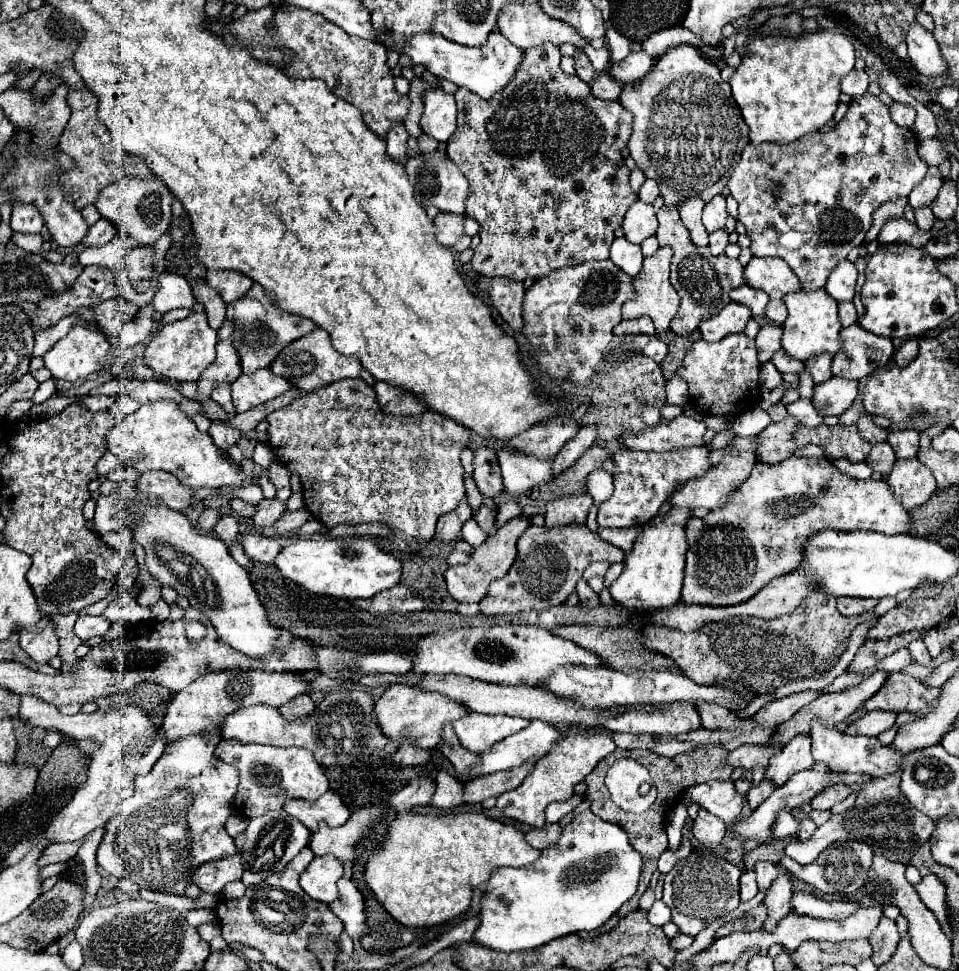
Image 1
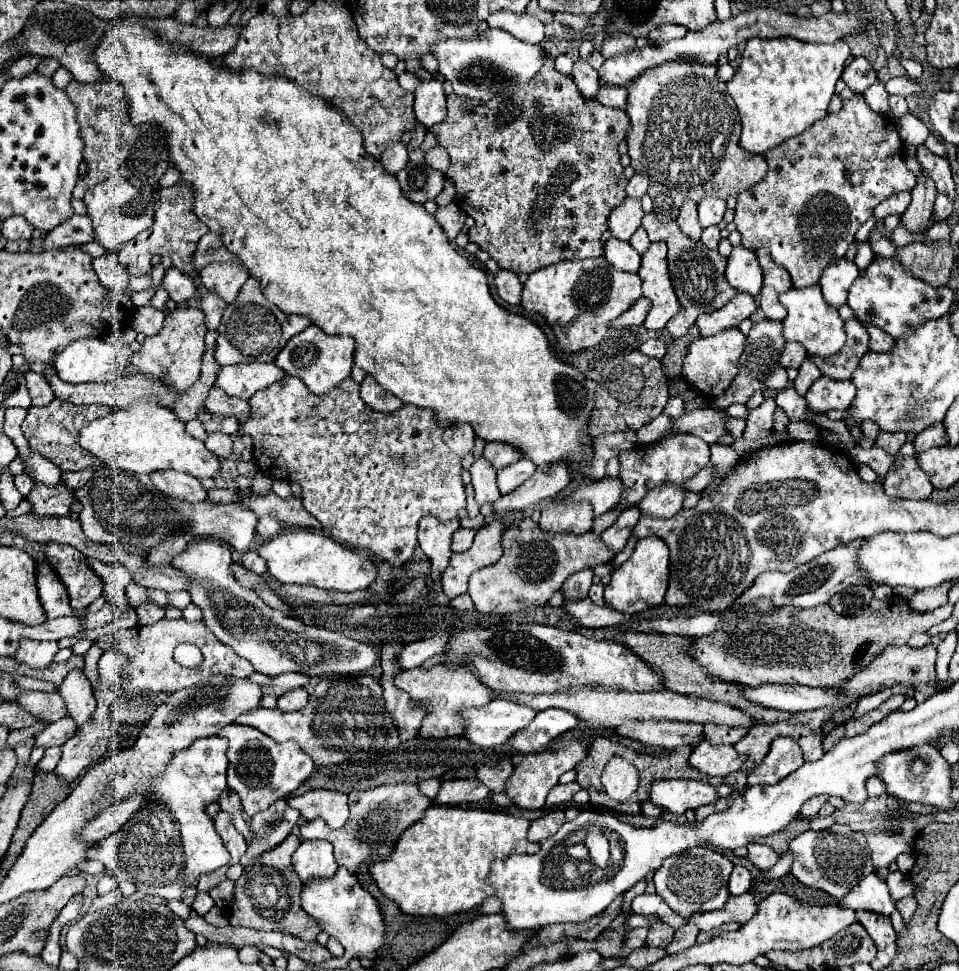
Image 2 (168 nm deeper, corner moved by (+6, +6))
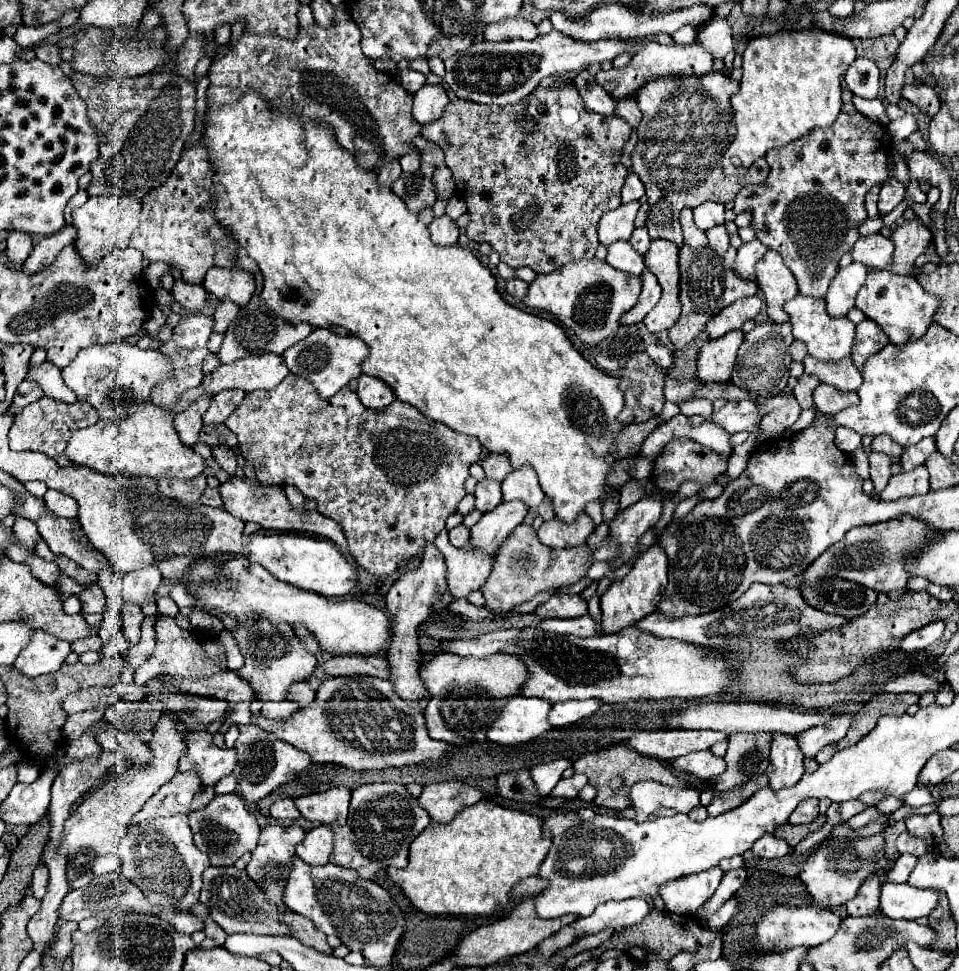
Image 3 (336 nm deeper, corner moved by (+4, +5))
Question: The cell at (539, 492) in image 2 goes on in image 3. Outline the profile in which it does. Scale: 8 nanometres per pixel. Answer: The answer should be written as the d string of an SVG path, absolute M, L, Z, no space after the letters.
M521 501L499 503L493 511L483 513L483 517L471 527L471 545L475 551L493 555L501 543L511 535L511 531L523 523L527 515L525 505Z

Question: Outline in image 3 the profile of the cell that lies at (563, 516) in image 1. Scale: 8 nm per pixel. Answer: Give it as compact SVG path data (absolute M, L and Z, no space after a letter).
M581 513L581 517L577 517L577 521L573 525L567 525L557 519L545 521L539 527L537 535L539 535L539 541L545 543L547 547L567 549L567 547L577 547L577 545L585 543L587 537L593 533L593 529L595 529L595 525L593 525L591 517L587 513Z

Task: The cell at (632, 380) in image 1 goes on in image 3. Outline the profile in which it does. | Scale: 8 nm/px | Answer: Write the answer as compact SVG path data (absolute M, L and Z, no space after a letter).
M637 353L625 363L619 383L625 391L625 409L619 413L621 423L643 423L661 413L665 403L663 377L647 353Z

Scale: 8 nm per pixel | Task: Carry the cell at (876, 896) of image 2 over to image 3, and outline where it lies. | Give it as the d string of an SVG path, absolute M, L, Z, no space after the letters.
M881 885L881 911L891 919L919 919L927 917L937 905L939 893L935 889L917 889L903 885Z

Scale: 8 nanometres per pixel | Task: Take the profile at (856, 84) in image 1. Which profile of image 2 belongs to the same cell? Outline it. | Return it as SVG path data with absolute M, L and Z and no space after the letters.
M853 58L843 70L841 78L855 94L863 94L867 86L877 82L877 74L865 58Z

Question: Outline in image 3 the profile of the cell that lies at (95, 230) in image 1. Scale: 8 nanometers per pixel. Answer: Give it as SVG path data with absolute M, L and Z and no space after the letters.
M67 225L61 231L49 235L49 237L43 237L39 243L35 243L33 253L23 263L23 273L35 275L35 273L47 269L49 265L53 265L57 255L61 253L61 249L75 241L75 235L77 235L77 229L73 229L73 225Z

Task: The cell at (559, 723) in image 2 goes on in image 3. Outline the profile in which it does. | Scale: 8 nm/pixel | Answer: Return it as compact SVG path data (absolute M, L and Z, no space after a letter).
M583 699L583 701L559 701L553 703L549 721L555 727L567 727L571 723L577 723L583 717L593 715L603 703L599 699Z

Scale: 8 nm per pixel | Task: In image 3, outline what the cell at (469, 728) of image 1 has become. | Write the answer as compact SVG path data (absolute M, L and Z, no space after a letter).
M523 695L507 701L501 717L489 727L489 741L499 745L519 745L541 737L551 729L549 723L551 703L545 699L529 699Z

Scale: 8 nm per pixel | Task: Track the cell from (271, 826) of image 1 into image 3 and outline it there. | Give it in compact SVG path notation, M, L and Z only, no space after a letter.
M279 799L271 805L269 811L271 811L271 817L277 819L277 821L295 821L295 819L301 817L293 799Z

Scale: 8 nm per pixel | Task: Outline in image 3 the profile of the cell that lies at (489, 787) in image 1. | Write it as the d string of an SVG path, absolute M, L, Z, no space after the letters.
M443 781L443 783L423 785L423 793L419 795L417 801L433 821L449 823L463 807L475 805L481 799L483 793L467 783Z

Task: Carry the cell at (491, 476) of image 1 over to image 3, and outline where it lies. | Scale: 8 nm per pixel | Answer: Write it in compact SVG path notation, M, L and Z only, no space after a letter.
M483 479L475 487L475 509L485 513L493 511L501 503L501 483L493 479Z

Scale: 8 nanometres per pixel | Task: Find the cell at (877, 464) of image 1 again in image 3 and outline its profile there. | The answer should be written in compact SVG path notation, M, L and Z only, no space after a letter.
M871 453L869 455L869 471L871 471L873 489L879 495L891 477L891 459L885 457L883 453Z

